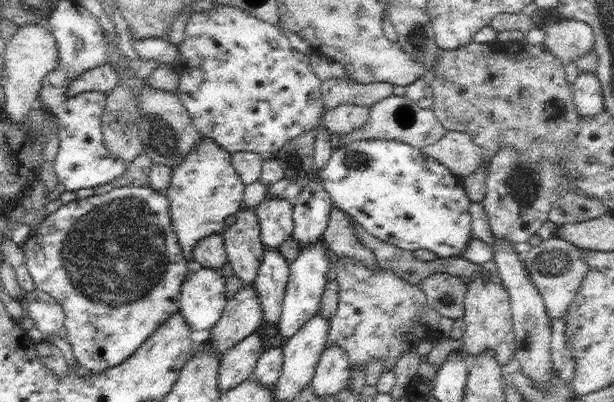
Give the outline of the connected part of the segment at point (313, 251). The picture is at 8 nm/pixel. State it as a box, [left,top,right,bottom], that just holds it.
[276,240,332,339]

